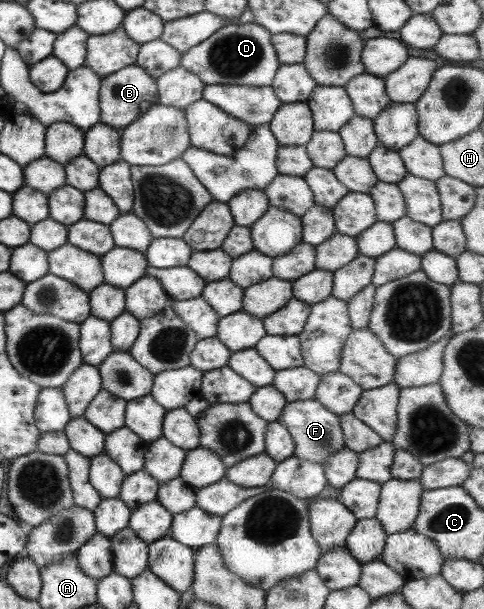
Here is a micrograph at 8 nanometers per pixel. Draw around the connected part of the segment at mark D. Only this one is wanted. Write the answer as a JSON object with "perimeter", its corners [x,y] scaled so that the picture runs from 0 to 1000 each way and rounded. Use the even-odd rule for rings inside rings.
{"perimeter":[[[523,36],[506,41],[469,39],[374,89],[370,108],[407,123],[421,140],[558,141],[579,107],[558,61],[550,48]]]}

